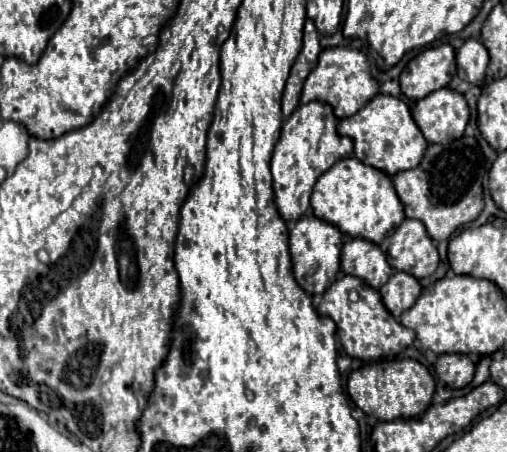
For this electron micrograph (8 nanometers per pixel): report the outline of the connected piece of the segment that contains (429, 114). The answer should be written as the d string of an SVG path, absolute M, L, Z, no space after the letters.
M452 88L434 90L418 100L412 114L424 138L434 144L446 144L448 140L460 138L470 118L466 98Z

